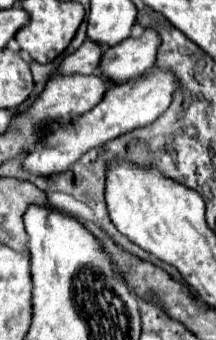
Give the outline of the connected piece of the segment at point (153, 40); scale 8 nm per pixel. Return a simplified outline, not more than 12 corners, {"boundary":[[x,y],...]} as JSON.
{"boundary":[[144,28],[106,48],[100,72],[118,84],[156,64],[160,36]]}

